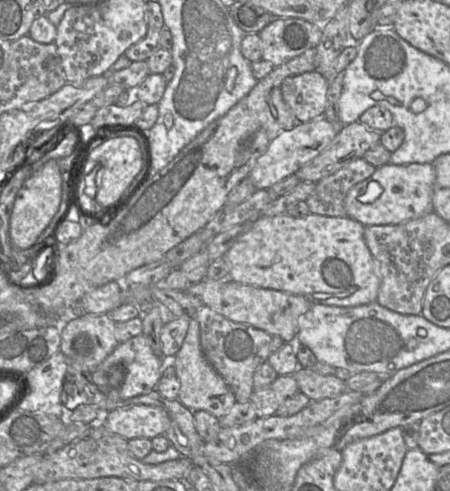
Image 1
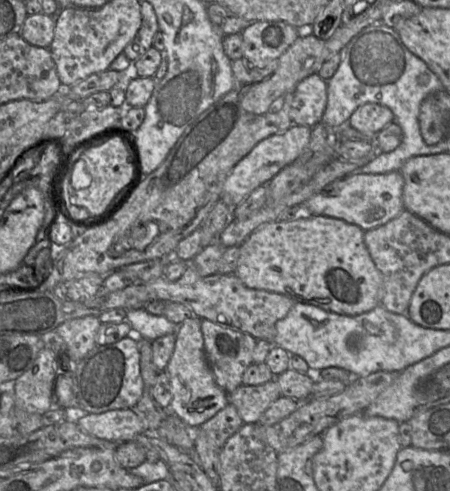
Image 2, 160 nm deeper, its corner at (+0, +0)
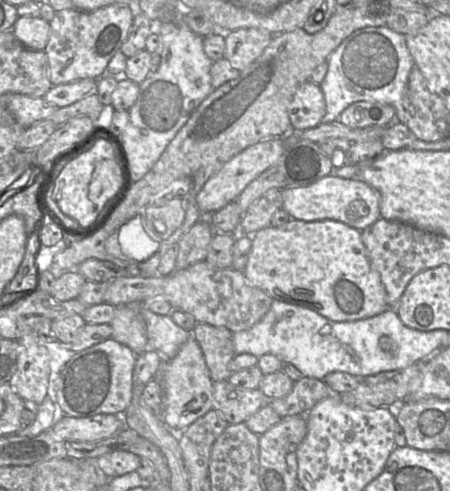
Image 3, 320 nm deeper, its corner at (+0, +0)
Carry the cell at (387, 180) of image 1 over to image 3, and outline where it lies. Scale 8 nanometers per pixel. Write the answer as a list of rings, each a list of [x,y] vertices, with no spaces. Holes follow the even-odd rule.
[[[330,174],[305,187],[282,189],[282,197],[282,209],[284,209],[292,219],[296,220],[335,220],[362,231],[380,218],[380,193],[360,179],[344,179]]]

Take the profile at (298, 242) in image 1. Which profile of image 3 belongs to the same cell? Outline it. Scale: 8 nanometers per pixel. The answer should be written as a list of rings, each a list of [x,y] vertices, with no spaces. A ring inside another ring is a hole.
[[[290,219],[280,227],[267,226],[251,235],[252,245],[243,274],[249,284],[272,299],[304,307],[335,321],[370,318],[389,309],[379,272],[371,263],[361,240],[361,231],[335,220]]]

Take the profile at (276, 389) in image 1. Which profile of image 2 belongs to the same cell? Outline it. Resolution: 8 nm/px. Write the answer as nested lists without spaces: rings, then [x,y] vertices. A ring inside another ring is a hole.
[[[276,379],[260,385],[240,385],[228,394],[229,403],[234,405],[243,423],[257,423],[266,409],[281,397]]]

